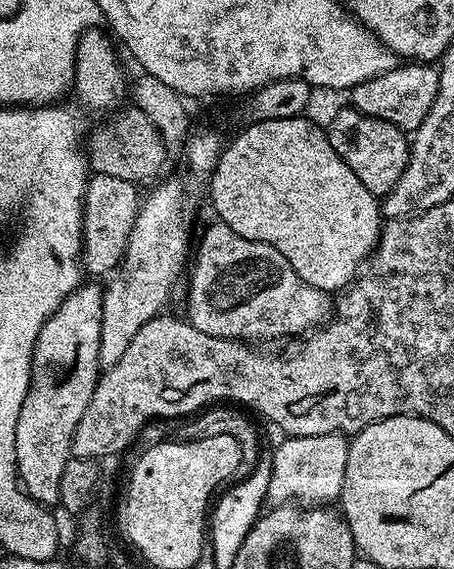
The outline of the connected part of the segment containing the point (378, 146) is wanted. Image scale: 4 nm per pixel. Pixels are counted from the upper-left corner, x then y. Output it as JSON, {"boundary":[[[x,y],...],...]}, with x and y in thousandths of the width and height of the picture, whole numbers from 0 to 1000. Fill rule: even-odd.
{"boundary":[[[760,186],[725,218],[718,218],[727,257],[789,306],[797,327],[815,334],[830,348],[844,348],[861,337],[885,299],[894,299],[903,272],[903,246],[892,227],[868,221],[848,211],[800,204],[784,190]]]}

